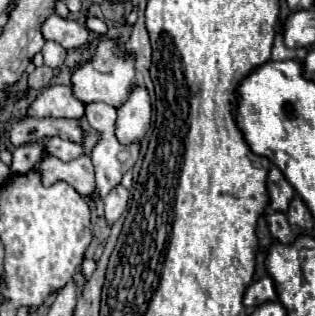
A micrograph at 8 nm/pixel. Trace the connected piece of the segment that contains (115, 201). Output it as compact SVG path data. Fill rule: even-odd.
M117 185L117 189L111 189L109 195L103 197L103 203L105 203L105 221L111 225L125 211L129 203L129 191L123 185Z

